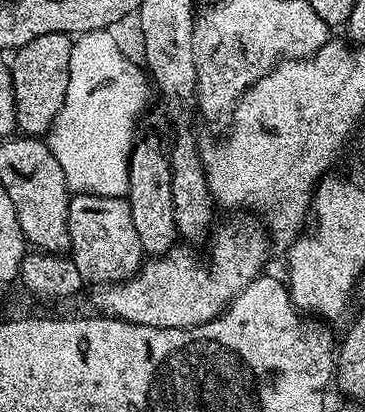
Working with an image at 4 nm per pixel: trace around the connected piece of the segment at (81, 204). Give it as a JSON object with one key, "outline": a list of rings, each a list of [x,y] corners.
{"outline":[[[73,194],[68,207],[68,231],[70,250],[69,255],[79,270],[83,282],[90,285],[104,285],[122,283],[130,279],[141,267],[145,251],[140,245],[136,225],[132,222],[132,213],[129,202],[121,196],[108,198],[104,195]]]}

